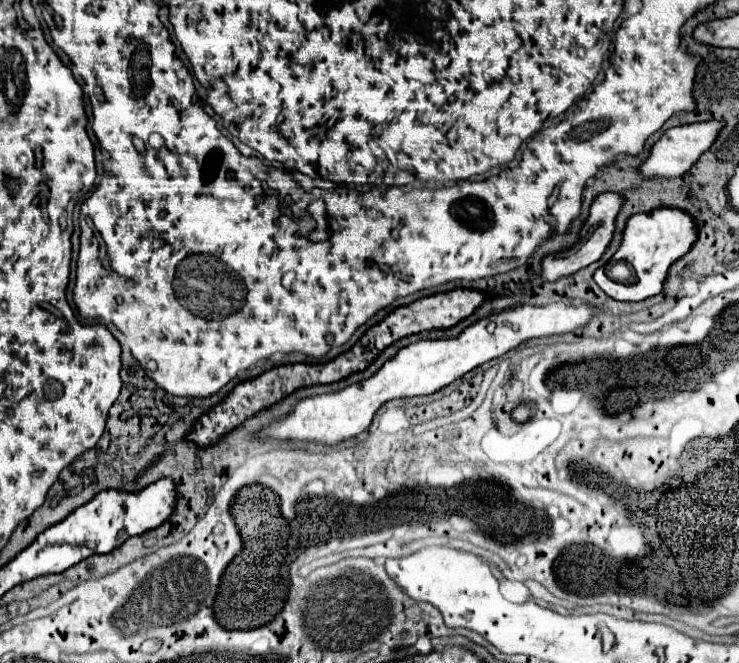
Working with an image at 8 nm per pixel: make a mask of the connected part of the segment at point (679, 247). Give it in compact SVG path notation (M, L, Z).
M655 209L651 213L639 213L639 215L631 215L631 219L627 221L627 227L623 231L623 239L619 249L615 251L613 259L623 259L629 261L637 273L637 283L633 285L623 285L623 283L615 283L611 279L607 279L603 269L595 271L595 283L613 299L619 301L643 301L647 297L653 297L657 293L661 293L663 289L663 281L667 277L669 267L689 251L689 247L693 245L697 237L695 231L695 223L693 219L679 209Z

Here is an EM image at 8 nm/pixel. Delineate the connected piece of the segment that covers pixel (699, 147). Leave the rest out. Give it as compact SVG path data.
M707 121L707 123L691 123L691 125L679 125L679 127L667 129L661 135L661 139L653 145L653 151L647 157L647 161L643 161L643 165L639 167L639 173L643 177L665 177L665 179L687 173L691 165L701 157L701 153L705 153L711 147L721 127L723 123L719 121Z

